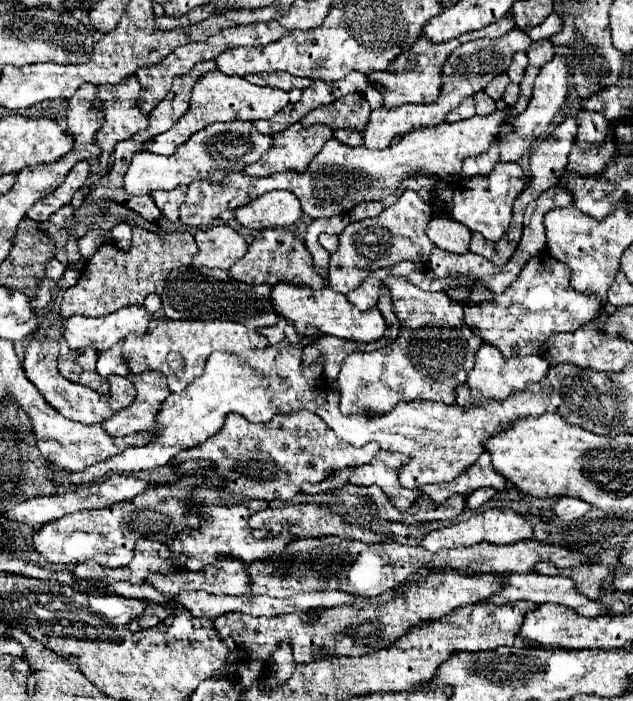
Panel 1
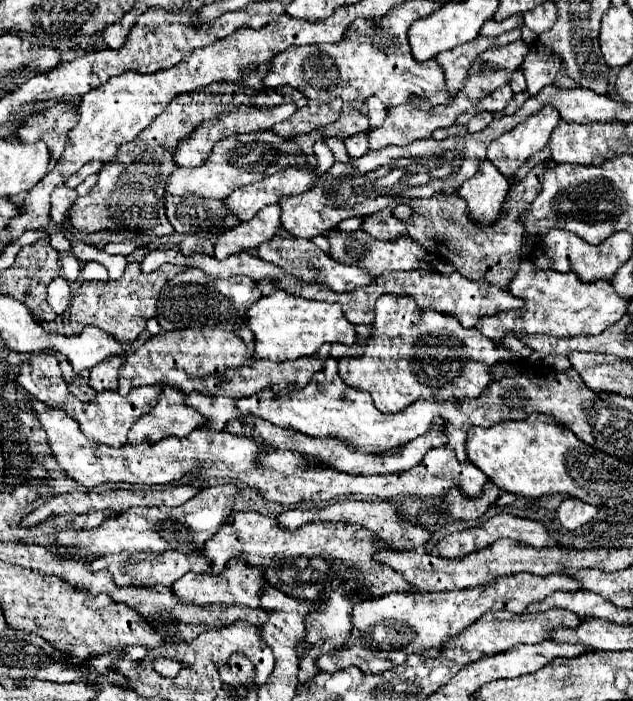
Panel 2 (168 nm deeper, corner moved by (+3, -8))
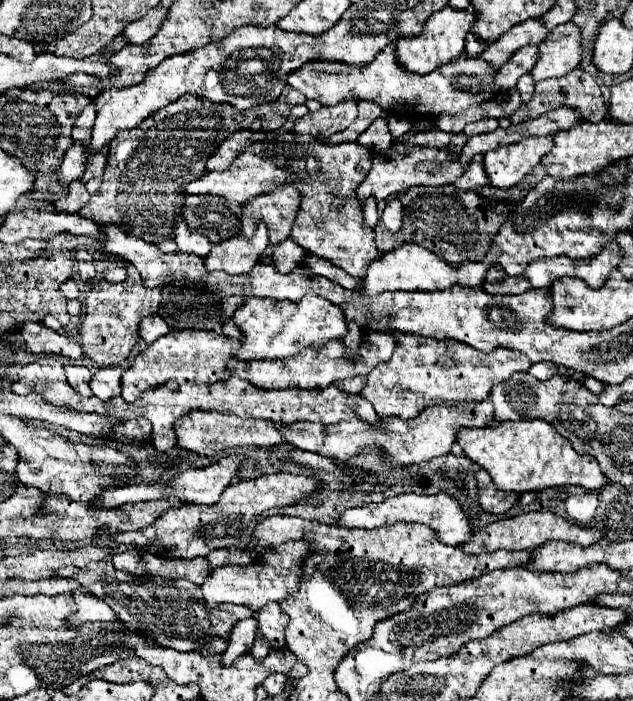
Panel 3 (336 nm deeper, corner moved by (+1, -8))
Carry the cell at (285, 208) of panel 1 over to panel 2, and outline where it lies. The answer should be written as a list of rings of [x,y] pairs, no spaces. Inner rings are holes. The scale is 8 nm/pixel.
[[[268,205],[260,209],[248,223],[238,223],[234,229],[224,231],[218,237],[214,257],[226,259],[230,255],[258,249],[264,241],[272,239],[280,231],[280,207]]]

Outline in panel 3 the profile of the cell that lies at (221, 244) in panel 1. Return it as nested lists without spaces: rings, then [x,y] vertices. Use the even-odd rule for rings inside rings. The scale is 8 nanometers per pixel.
[[[184,221],[178,223],[174,241],[176,241],[176,245],[182,253],[192,253],[192,255],[198,255],[198,257],[206,257],[210,253],[210,247],[212,247],[212,243],[204,235],[188,231]]]

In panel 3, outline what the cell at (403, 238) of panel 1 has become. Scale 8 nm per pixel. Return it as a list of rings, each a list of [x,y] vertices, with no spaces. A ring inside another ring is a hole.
[[[282,133],[282,139],[252,143],[252,147],[246,147],[246,151],[234,159],[230,169],[202,175],[198,181],[186,185],[186,193],[208,193],[246,203],[254,195],[274,191],[284,183],[294,183],[304,199],[304,211],[300,211],[300,245],[308,253],[342,267],[348,275],[364,277],[370,261],[380,255],[372,229],[362,223],[362,203],[354,193],[370,171],[370,159],[372,151],[358,143],[324,145],[318,139],[310,139],[310,135]]]

